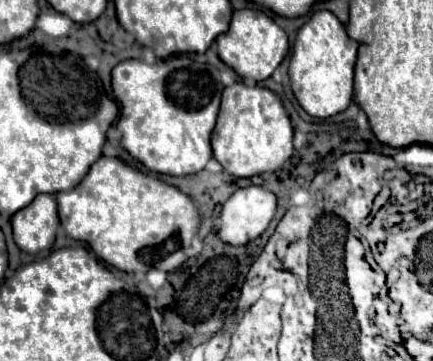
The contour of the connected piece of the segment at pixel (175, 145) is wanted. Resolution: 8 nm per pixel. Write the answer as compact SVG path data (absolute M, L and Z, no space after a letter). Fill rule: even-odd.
M171 56L153 66L143 60L123 60L111 76L115 98L121 104L117 122L123 132L121 146L153 172L187 176L203 170L213 156L209 136L223 92L217 70L189 56Z

